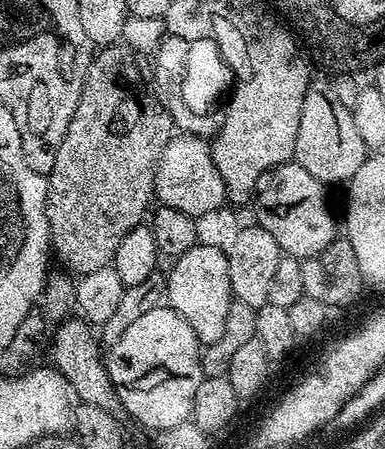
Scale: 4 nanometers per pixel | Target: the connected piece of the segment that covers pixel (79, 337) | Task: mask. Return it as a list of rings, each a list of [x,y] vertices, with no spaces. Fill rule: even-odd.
[[[71,315],[66,320],[58,322],[54,326],[55,338],[50,338],[51,357],[54,368],[65,378],[74,396],[85,404],[96,404],[103,407],[105,411],[119,415],[124,412],[121,399],[115,390],[115,384],[111,382],[111,376],[105,364],[104,354],[99,354],[101,350],[100,342],[90,333],[88,322],[82,316]]]

